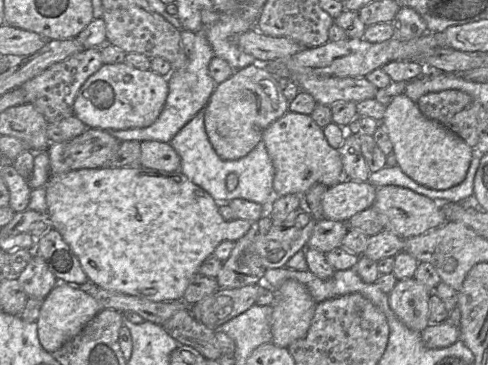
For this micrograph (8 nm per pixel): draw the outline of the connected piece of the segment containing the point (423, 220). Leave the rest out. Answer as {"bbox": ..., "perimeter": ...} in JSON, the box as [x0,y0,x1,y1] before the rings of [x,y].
{"bbox":[372,185,447,239],"perimeter":[[[395,185],[378,187],[372,207],[382,217],[384,230],[388,230],[402,239],[422,235],[440,227],[447,221],[440,203],[408,188]]]}

